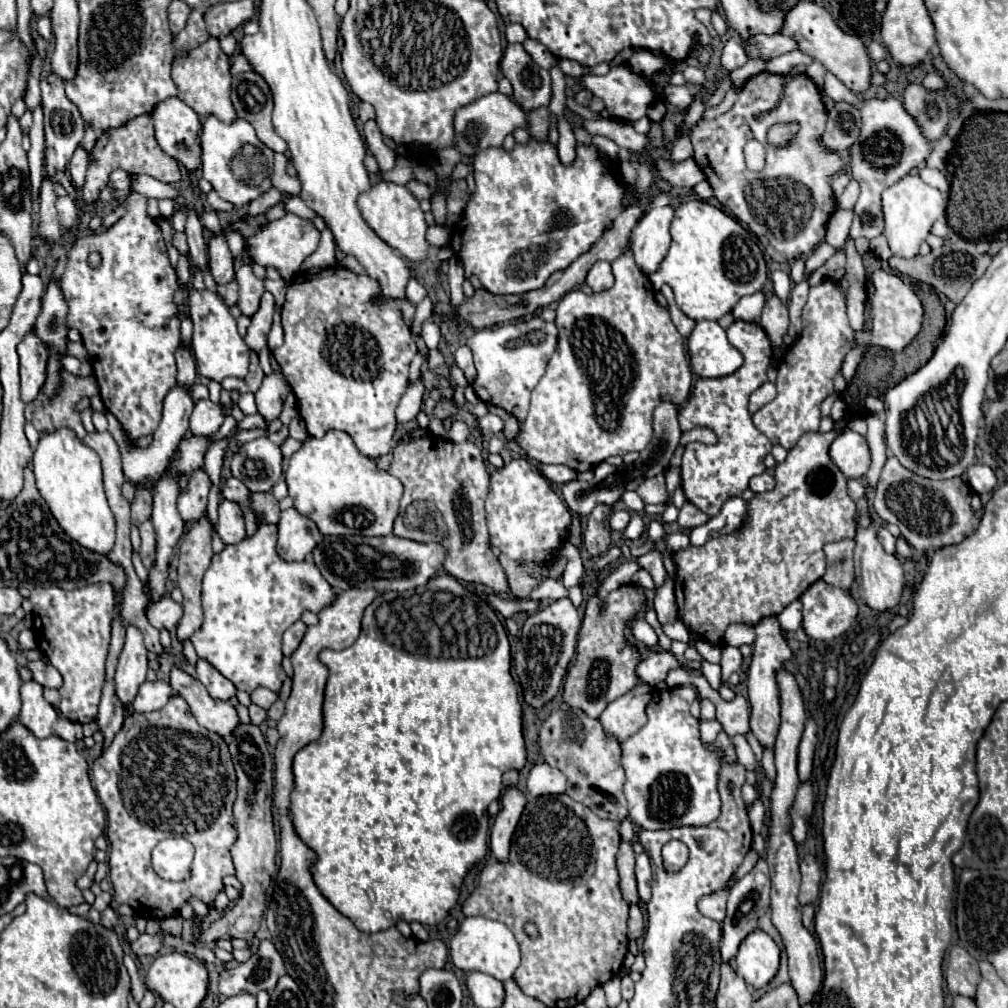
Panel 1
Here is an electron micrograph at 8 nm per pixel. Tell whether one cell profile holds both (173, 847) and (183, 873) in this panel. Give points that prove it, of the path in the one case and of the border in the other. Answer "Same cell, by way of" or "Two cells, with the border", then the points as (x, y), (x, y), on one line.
Same cell, by way of (172, 862)

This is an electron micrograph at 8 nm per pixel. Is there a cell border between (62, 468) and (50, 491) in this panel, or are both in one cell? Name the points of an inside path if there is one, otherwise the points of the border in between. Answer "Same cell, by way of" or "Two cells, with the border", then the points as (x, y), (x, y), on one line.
Same cell, by way of (54, 478)

